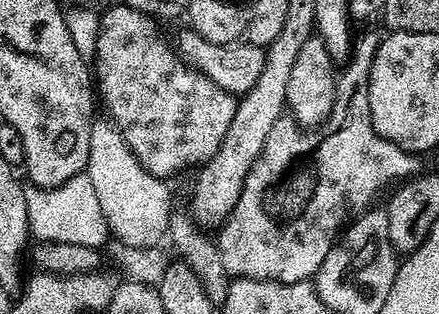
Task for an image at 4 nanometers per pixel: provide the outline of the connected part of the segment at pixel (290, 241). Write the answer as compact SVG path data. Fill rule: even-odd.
M364 93L364 107L352 107L352 109L354 109L352 115L346 115L348 119L342 125L330 125L323 121L317 128L303 128L290 115L280 116L276 119L276 123L272 124L272 131L268 131L268 139L264 139L264 147L260 151L256 163L252 163L252 167L244 179L244 187L240 191L240 199L236 199L236 207L232 207L229 219L216 233L220 259L224 259L224 271L231 279L247 277L261 281L279 281L281 285L297 281L310 281L324 263L324 259L331 247L334 246L335 241L339 240L340 230L344 223L349 223L355 217L367 212L375 204L374 196L381 189L389 190L395 183L405 182L411 175L419 172L419 158L415 154L404 152L400 147L396 147L396 143L384 139L376 131L370 114L370 93Z

